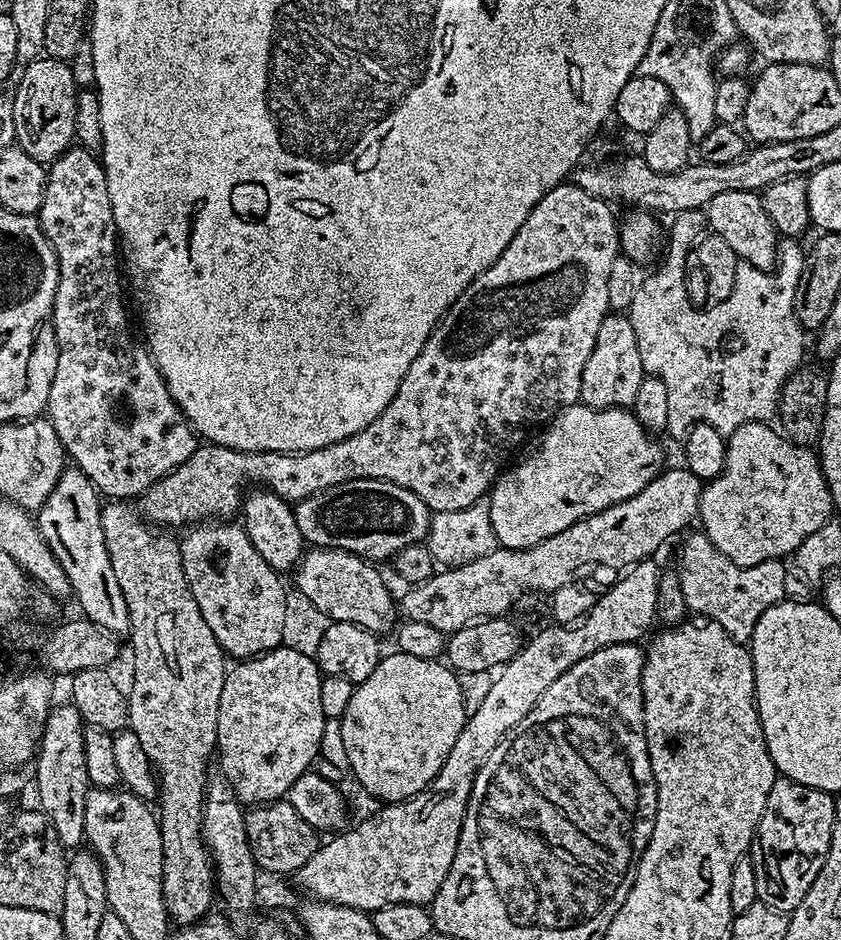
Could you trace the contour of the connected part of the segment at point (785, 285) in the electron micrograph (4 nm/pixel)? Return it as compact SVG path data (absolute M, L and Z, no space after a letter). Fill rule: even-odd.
M784 238L778 244L779 260L775 268L765 270L755 268L746 263L741 263L738 268L738 275L734 278L734 290L725 300L713 303L712 308L697 308L697 305L690 299L687 304L684 301L690 296L680 296L680 292L690 292L689 285L680 288L680 280L660 280L654 271L641 283L634 294L634 302L626 310L630 326L634 326L634 338L638 338L638 354L642 354L642 366L649 376L659 376L662 382L666 382L666 394L670 397L670 418L666 429L667 435L683 437L688 429L694 424L709 424L714 430L721 434L727 434L738 430L738 426L749 424L755 420L768 422L777 415L780 403L780 392L784 389L784 383L788 377L805 363L804 360L804 336L806 329L800 325L794 314L794 298L798 290L798 282L804 265L805 249L799 248L797 241L792 238Z

